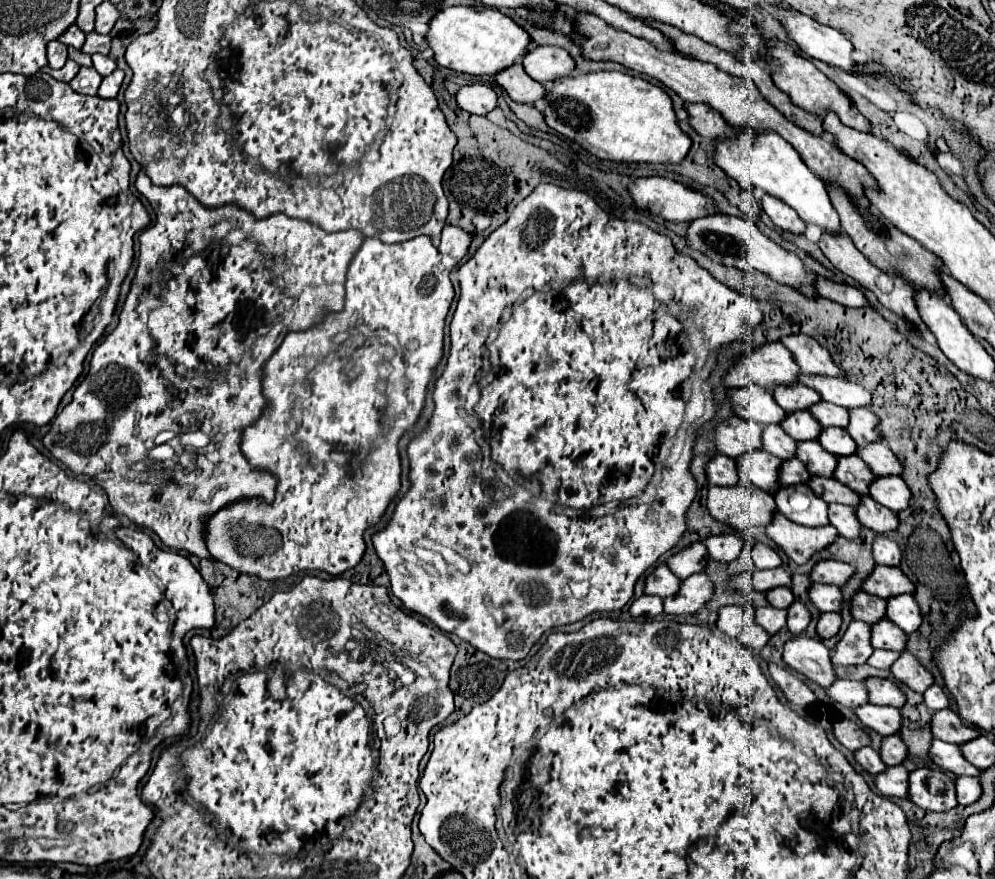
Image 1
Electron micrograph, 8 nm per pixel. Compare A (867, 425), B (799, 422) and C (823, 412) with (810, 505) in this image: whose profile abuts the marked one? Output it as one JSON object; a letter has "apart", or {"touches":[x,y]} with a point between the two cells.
{"A":"apart","B":"apart","C":"apart"}

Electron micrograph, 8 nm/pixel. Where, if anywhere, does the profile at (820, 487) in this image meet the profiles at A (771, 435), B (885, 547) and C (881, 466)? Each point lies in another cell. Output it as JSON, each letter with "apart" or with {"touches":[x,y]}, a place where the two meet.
{"A":"apart","B":"apart","C":"apart"}

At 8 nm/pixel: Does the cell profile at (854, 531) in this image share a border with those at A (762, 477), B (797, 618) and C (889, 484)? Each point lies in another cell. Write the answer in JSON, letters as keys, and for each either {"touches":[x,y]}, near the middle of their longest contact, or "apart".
{"A":"apart","B":"apart","C":"apart"}

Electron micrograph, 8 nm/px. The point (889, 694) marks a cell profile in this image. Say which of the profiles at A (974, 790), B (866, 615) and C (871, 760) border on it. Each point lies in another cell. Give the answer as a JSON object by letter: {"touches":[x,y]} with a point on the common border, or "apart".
{"A":"apart","B":"apart","C":"apart"}

